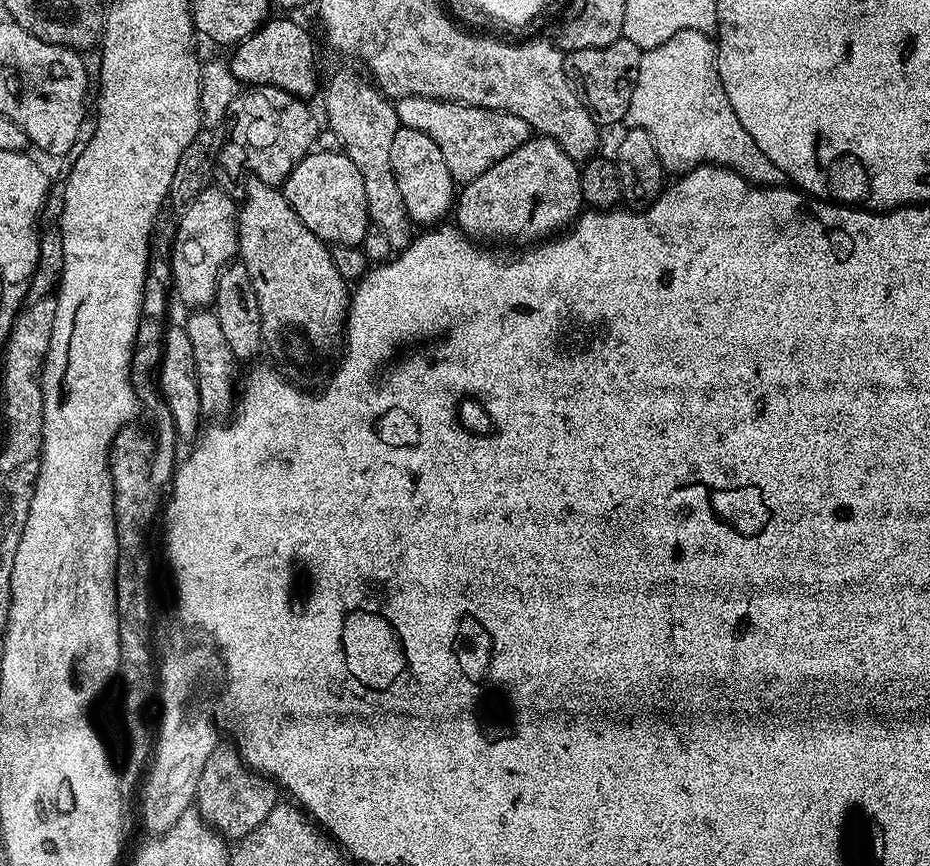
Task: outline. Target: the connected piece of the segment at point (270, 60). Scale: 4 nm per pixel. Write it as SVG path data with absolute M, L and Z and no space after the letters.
M269 19L255 34L235 45L230 59L234 78L244 86L269 84L301 98L316 92L316 48L312 36L296 20Z

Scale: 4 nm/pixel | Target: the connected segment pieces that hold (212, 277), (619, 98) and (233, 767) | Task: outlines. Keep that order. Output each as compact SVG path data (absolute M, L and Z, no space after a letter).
M209 190L185 208L188 209L176 228L176 241L172 244L172 280L182 303L189 304L187 307L192 310L204 310L215 301L218 278L238 252L238 204L224 192Z
M621 38L610 42L610 46L574 50L565 55L564 69L568 80L589 112L596 117L597 125L616 124L627 117L630 94L634 94L634 82L638 78L641 51L638 46L634 46L634 42Z
M218 746L206 758L196 787L195 807L201 816L228 842L239 842L243 836L258 830L266 814L278 803L278 788L269 777L252 771L235 747Z

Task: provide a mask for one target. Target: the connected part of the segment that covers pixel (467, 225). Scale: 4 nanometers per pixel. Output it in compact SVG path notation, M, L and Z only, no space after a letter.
M536 134L518 146L518 150L506 154L506 158L494 162L486 174L459 189L454 204L454 218L460 231L477 242L492 242L488 240L496 240L501 236L504 240L517 240L520 246L528 246L565 231L584 207L577 161L572 160L570 154L558 146L558 142Z

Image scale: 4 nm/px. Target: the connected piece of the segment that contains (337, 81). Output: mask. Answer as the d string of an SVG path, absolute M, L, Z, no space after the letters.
M332 76L328 80L328 89L324 92L324 108L328 111L327 127L338 134L344 155L352 159L354 166L358 166L362 174L362 182L366 186L369 221L386 234L391 248L405 248L414 239L414 225L406 210L406 202L398 191L398 182L392 169L390 145L394 143L394 134L401 128L395 103L371 79Z

